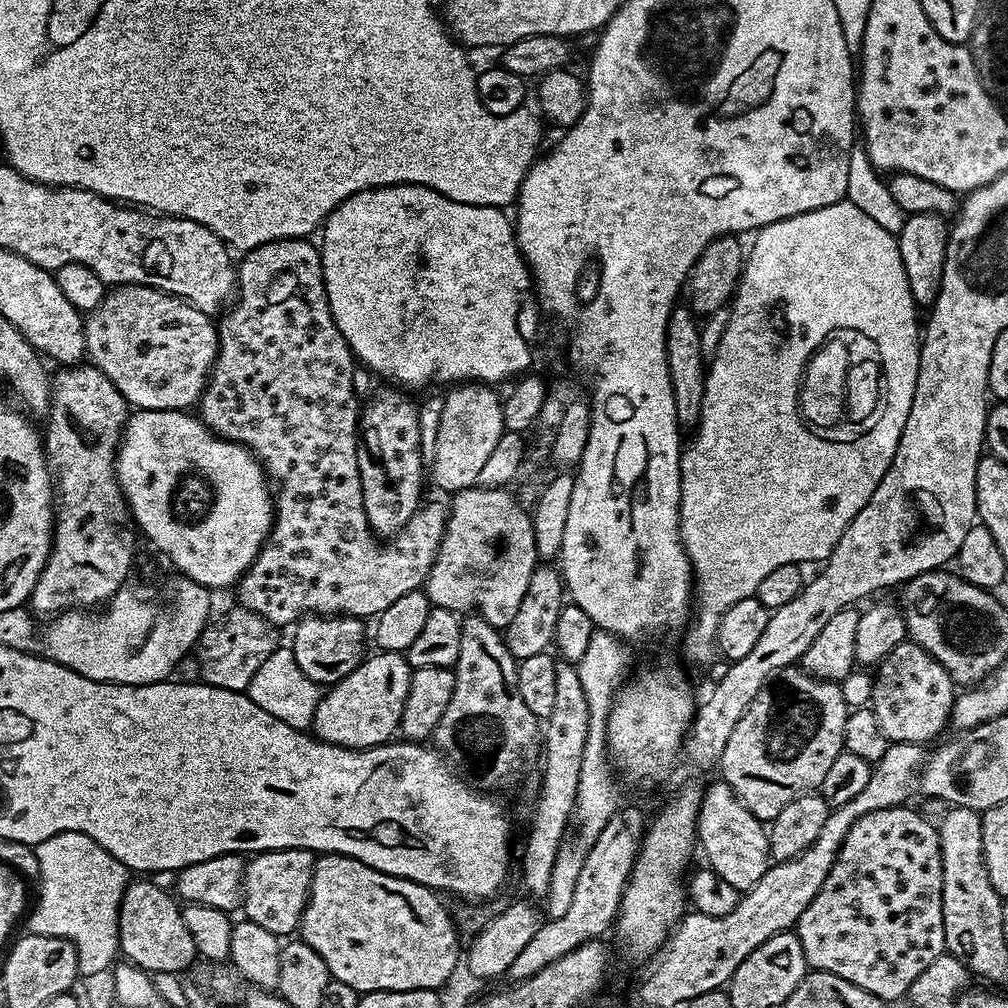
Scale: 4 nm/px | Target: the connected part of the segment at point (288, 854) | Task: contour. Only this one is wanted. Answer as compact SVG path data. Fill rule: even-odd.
M308 848L255 853L244 865L242 912L246 919L258 922L258 926L270 930L270 934L281 938L291 937L299 929L317 859L317 853Z

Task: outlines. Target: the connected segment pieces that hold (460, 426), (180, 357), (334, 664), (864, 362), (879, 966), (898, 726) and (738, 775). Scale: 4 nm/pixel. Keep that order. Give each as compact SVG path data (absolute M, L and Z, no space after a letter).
M460 382L447 389L442 406L442 422L438 422L436 458L430 464L430 480L442 491L455 494L466 491L479 481L482 466L490 459L498 438L506 431L506 411L500 405L495 387L483 382Z
M122 284L113 287L104 301L87 313L84 320L84 351L87 359L118 386L125 400L133 409L143 410L188 410L199 401L208 383L208 374L216 361L220 345L217 325L207 312L198 310L193 304L141 284Z
M308 614L295 625L290 647L302 674L315 684L331 686L342 682L366 659L364 652L364 624L359 616L321 616Z
M834 324L830 328L826 330L822 330L822 334L820 336L820 341L816 346L813 347L812 351L807 351L807 355L804 355L804 364L799 367L799 373L794 377L794 385L797 390L798 395L798 405L797 405L797 413L798 418L801 419L801 425L806 426L806 430L810 430L810 434L814 434L814 438L821 438L820 444L822 446L839 446L839 444L845 442L850 446L856 443L858 436L856 434L842 434L841 436L836 433L836 412L838 412L838 406L840 406L840 400L836 400L836 396L840 396L840 390L844 392L844 386L846 386L846 380L850 380L852 378L852 374L854 370L858 370L859 368L866 368L868 366L874 366L876 368L886 368L885 365L882 364L881 353L882 345L876 344L873 336L868 336L868 331L860 332L860 327L853 327L849 324Z
M901 806L874 810L870 814L858 818L858 822L854 822L854 826L850 826L850 830L840 844L838 854L834 858L834 866L830 866L830 872L826 874L826 880L822 882L822 886L814 894L814 898L808 903L806 910L802 910L794 929L802 944L804 957L808 959L809 969L818 972L829 972L838 978L846 978L846 982L874 994L885 1002L896 1000L899 996L900 999L905 997L914 982L914 978L918 978L918 974L922 974L922 970L926 970L926 966L930 966L930 962L934 962L934 958L945 955L946 952L944 946L944 919L942 918L942 850L940 849L940 834L937 825L933 821L931 824L926 817L919 816L914 809L908 807Z
M905 642L892 651L875 669L870 707L878 720L878 726L882 726L882 734L886 734L889 742L924 746L927 745L927 740L934 739L944 727L946 729L949 727L954 699L952 688L954 689L954 682L950 674L933 656L926 654L922 646Z
M800 666L780 668L762 686L762 690L754 694L754 702L750 702L742 718L738 718L738 726L734 726L726 742L726 750L722 750L718 772L724 775L721 776L723 783L731 786L750 814L770 822L784 807L794 802L794 798L819 789L834 758L838 758L838 754L844 751L844 730L849 711L839 683L817 680Z

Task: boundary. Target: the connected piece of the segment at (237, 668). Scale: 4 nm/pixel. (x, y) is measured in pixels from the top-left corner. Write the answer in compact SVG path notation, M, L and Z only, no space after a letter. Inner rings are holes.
M233 606L225 616L215 620L216 617L200 633L194 649L200 663L200 680L226 690L247 692L250 678L254 678L258 666L262 666L278 647L277 629L266 618L239 606Z

